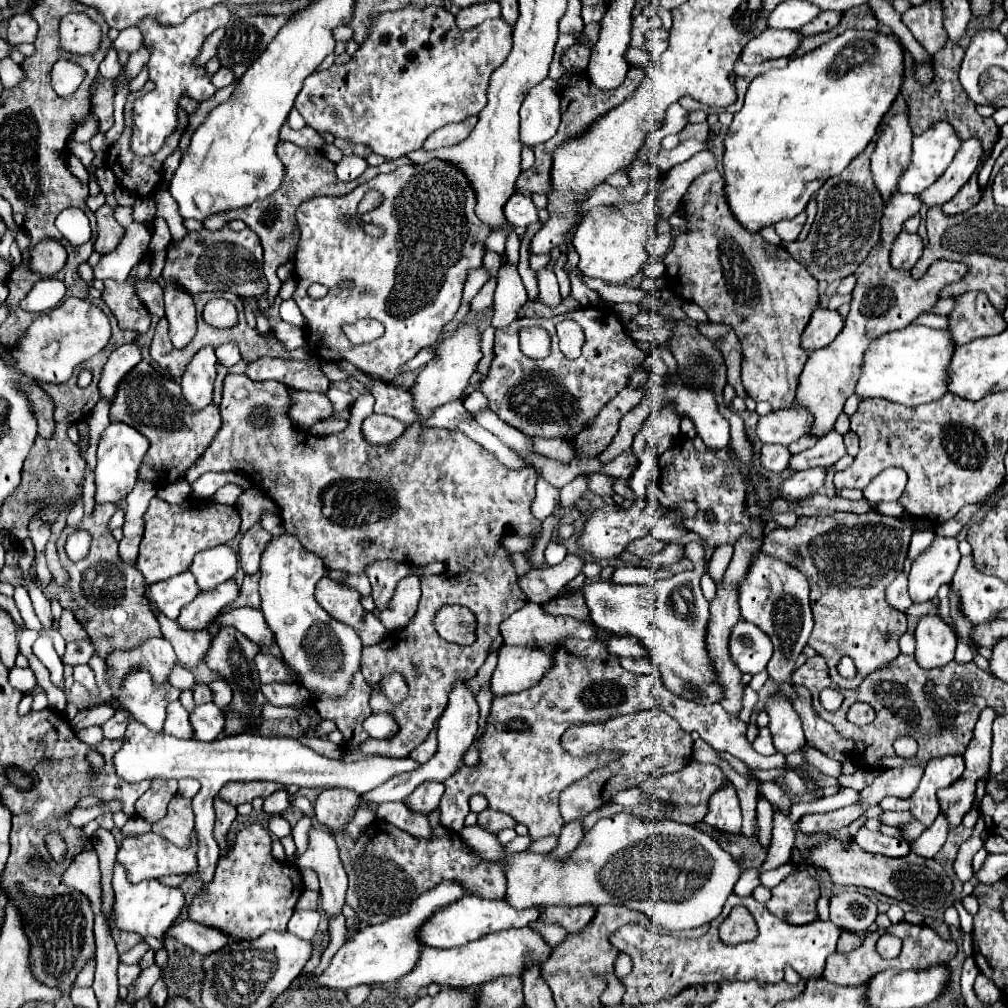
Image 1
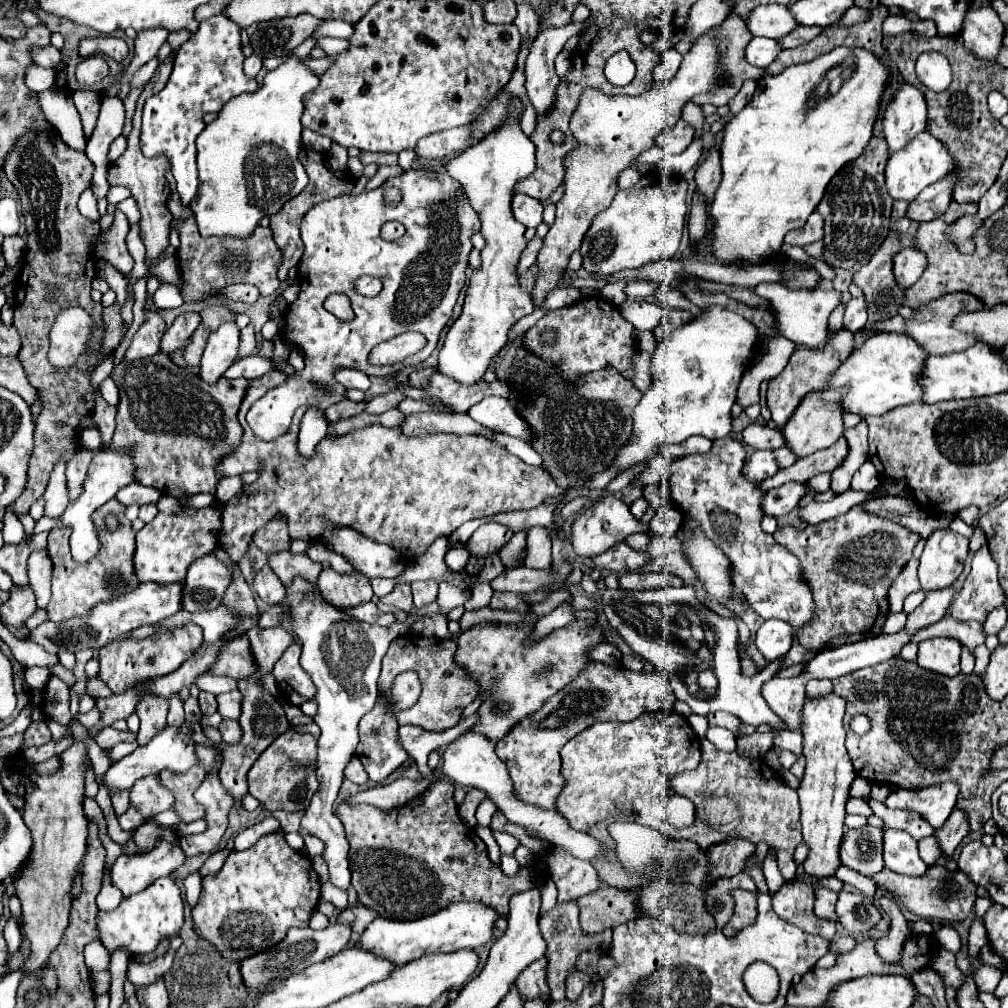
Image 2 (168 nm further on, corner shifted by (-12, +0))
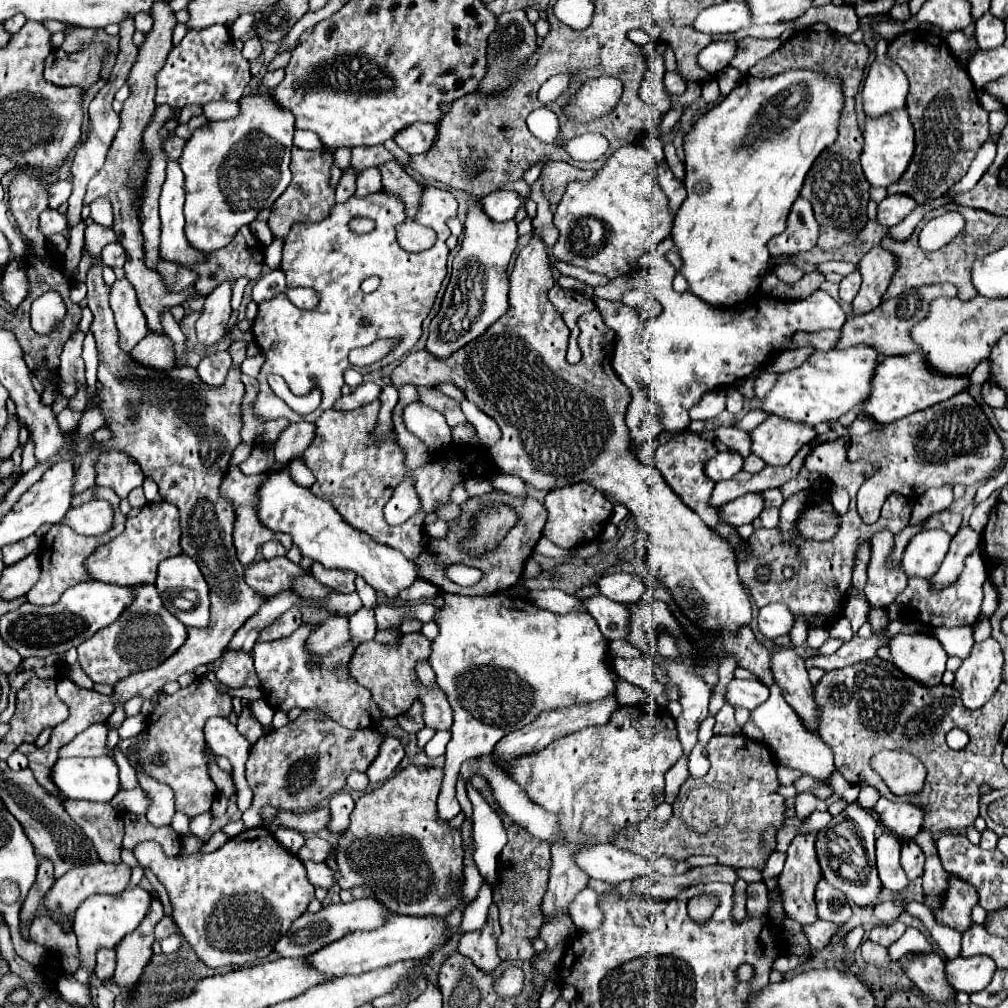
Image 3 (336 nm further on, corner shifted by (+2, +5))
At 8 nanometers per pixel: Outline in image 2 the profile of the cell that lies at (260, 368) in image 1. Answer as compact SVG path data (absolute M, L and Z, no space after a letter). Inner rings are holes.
M249 355L245 359L237 359L227 371L225 371L225 377L243 377L243 379L259 379L267 373L275 371L273 363L269 359L263 359L259 355Z

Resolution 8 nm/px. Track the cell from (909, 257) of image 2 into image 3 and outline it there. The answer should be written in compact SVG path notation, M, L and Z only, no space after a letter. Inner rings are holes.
M875 246L871 252L863 256L859 262L859 272L863 276L861 290L857 292L855 300L851 302L853 316L867 314L867 310L873 310L881 304L881 298L891 282L891 276L895 272L897 262L889 250L883 250L881 246Z

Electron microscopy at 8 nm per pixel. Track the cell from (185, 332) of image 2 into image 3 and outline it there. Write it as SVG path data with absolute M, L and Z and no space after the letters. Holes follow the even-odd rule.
M149 332L129 354L141 366L149 366L153 370L173 370L175 356L173 356L173 342L165 334Z

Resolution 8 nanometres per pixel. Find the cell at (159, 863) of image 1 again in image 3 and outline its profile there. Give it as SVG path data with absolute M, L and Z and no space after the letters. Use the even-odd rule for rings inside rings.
M97 862L97 864L85 864L85 866L77 866L73 870L69 870L67 874L63 874L61 878L55 880L55 884L51 886L51 890L45 894L45 910L49 912L51 918L59 918L59 916L71 916L77 906L89 898L91 894L119 894L127 888L129 884L129 866L127 864L105 864L105 862Z

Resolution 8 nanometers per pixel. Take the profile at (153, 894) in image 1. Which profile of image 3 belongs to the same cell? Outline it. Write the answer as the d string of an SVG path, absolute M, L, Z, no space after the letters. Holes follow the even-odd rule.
M139 886L127 888L121 894L115 896L89 896L75 912L73 918L73 932L79 940L81 950L81 967L74 974L75 978L82 984L89 983L89 976L95 970L95 952L99 948L115 948L125 934L133 932L141 920L147 914L151 902L151 894Z

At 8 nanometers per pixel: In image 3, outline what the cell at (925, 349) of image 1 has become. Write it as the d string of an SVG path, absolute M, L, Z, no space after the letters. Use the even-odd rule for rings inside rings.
M853 346L847 350L815 350L799 368L781 374L775 386L759 402L759 408L767 414L787 418L815 426L819 422L837 420L841 414L859 408L869 396L873 370L879 362L879 354L869 346Z

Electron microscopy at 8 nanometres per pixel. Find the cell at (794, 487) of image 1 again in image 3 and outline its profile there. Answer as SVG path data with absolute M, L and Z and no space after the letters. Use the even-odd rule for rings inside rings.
M745 494L721 506L721 522L739 528L743 524L751 524L763 508L763 498L759 494Z

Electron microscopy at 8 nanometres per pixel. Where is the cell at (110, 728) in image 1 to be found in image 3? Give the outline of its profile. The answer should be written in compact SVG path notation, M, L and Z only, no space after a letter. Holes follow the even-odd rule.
M93 724L81 734L77 734L69 744L65 744L59 750L59 758L71 758L71 756L107 756L107 726L105 724Z

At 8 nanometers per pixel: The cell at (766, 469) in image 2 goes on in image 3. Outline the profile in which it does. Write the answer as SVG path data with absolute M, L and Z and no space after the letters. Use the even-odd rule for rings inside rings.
M721 452L709 458L709 462L705 462L705 476L711 478L713 482L721 482L733 478L737 472L741 472L741 468L743 468L743 458L739 454Z

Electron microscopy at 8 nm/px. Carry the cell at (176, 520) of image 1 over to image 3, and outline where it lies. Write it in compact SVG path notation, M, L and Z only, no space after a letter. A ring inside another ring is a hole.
M167 502L145 504L135 518L127 518L125 530L117 538L113 538L105 546L99 546L85 560L85 570L93 580L107 584L117 584L117 586L155 584L159 562L173 554L181 554L179 536L181 536L179 510L173 504Z

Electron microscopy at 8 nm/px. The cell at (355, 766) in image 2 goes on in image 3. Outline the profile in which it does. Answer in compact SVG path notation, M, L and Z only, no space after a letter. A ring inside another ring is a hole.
M353 772L353 774L347 778L347 788L353 790L353 792L365 792L365 790L369 788L369 778L367 778L367 774Z

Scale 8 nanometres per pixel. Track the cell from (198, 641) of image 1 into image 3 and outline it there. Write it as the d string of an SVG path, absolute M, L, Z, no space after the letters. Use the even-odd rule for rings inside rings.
M225 650L223 664L219 670L215 670L215 676L219 682L231 688L243 688L243 686L261 688L261 680L253 670L253 658L243 650Z

